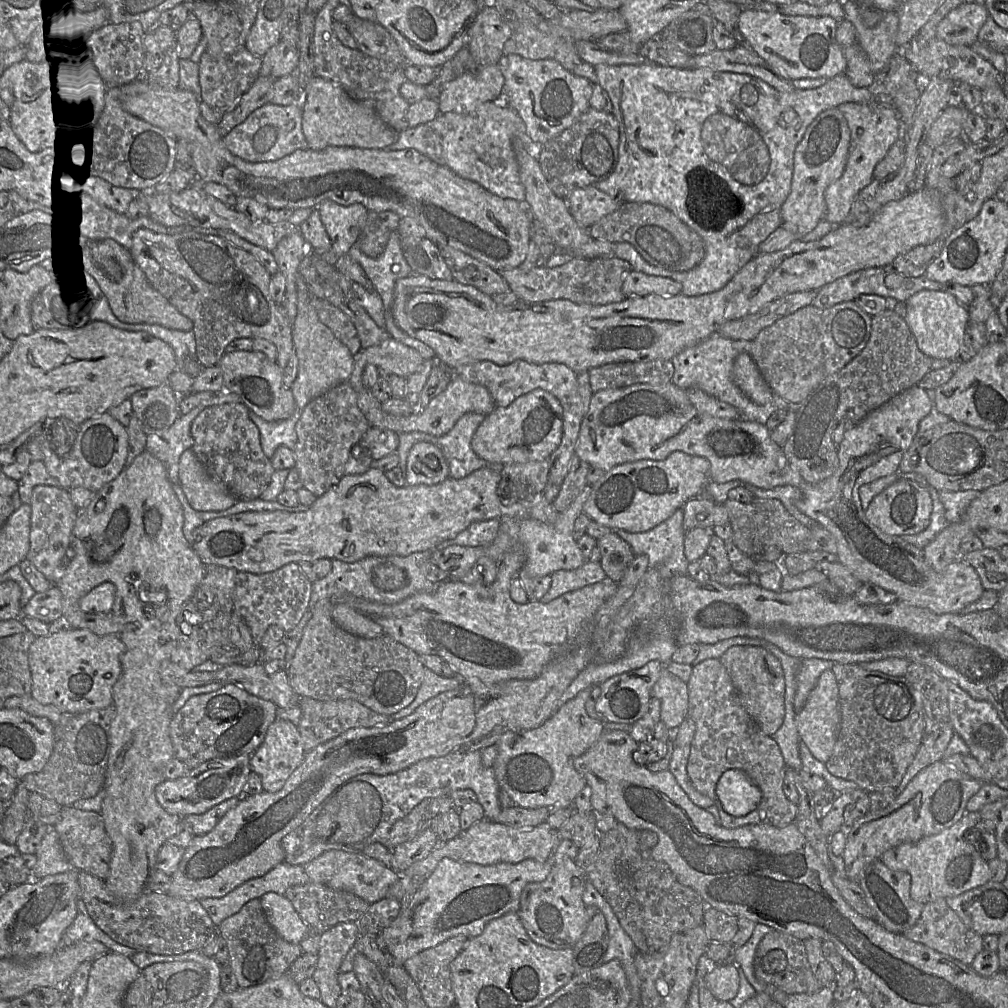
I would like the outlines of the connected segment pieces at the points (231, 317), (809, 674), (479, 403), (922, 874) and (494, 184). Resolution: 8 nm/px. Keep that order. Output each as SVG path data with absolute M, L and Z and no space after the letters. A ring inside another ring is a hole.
M191 227L188 231L175 234L139 228L133 233L130 253L149 283L192 321L196 357L203 367L217 365L225 354L226 346L235 339L266 339L275 345L276 363L281 370L283 383L291 388L298 367L292 337L293 324L284 307L274 302L269 292L272 274L256 257L217 234L217 229L201 227Z
M818 658L802 659L797 672L797 689L794 696L794 710L798 713L805 705L810 692L817 684L821 673L832 669L834 662Z
M361 351L356 354L354 368L348 382L357 393L358 407L365 415L370 427L392 430L397 434L420 431L439 437L447 434L464 414L474 412L489 415L496 408L487 388L454 376L446 389L432 399L426 407L416 408L410 415L394 416L387 414L381 409L381 403L372 395L371 389L363 384L362 376L367 364Z
M978 811L965 812L949 828L916 842L906 842L890 848L883 853L881 859L891 870L905 871L911 875L910 895L919 903L925 905L938 898L960 895L990 880L988 862L965 840L966 831L977 825L980 819Z
M492 101L480 104L470 113L440 113L429 122L399 132L396 141L385 149L415 149L459 176L477 182L494 195L523 202L525 188L513 148L513 140L517 138L523 138L531 146L517 111L501 101Z

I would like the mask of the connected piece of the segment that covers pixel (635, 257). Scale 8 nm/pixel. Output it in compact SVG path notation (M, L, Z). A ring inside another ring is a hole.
M646 62L640 65L599 64L594 66L594 69L597 75L597 84L608 93L612 101L612 113L619 123L620 132L616 166L608 178L597 182L595 186L621 203L647 202L667 208L701 236L706 249L704 259L696 267L686 272L673 272L648 263L634 246L627 242L613 243L614 255L629 262L633 271L667 277L679 282L682 286L681 294L688 297L709 294L722 289L745 264L755 255L760 254L758 248L761 242L782 225L781 207L791 190L795 149L812 121L823 111L837 107L841 103L870 103L874 98L868 87L854 86L844 73L829 78L822 86L814 89L794 88L790 92L780 92L756 77L740 73L715 71L709 68L676 68Z

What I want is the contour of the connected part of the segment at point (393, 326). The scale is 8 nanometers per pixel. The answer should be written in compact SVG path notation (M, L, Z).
M397 231L391 234L385 251L378 257L370 257L365 255L357 244L351 247L348 255L360 264L371 282L372 289L366 289L361 284L353 282L353 290L360 299L361 305L369 313L376 325L380 328L386 329L390 337L417 350L424 360L436 360L434 350L422 341L409 336L400 327L398 327L391 314L396 281L400 278L414 274L403 255L401 239Z

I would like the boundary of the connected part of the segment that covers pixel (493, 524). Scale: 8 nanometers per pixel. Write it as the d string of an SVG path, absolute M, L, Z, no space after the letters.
M499 518L473 522L455 538L443 541L437 546L437 548L443 549L451 545L468 547L487 546L493 542L499 531L499 528Z

